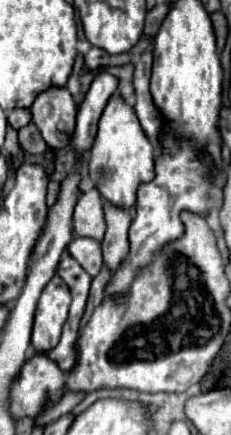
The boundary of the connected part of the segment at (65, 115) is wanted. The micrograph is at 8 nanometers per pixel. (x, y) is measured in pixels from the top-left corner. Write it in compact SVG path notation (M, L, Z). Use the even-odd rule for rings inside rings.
M49 88L31 106L33 122L51 150L65 148L75 128L77 106L67 88Z

